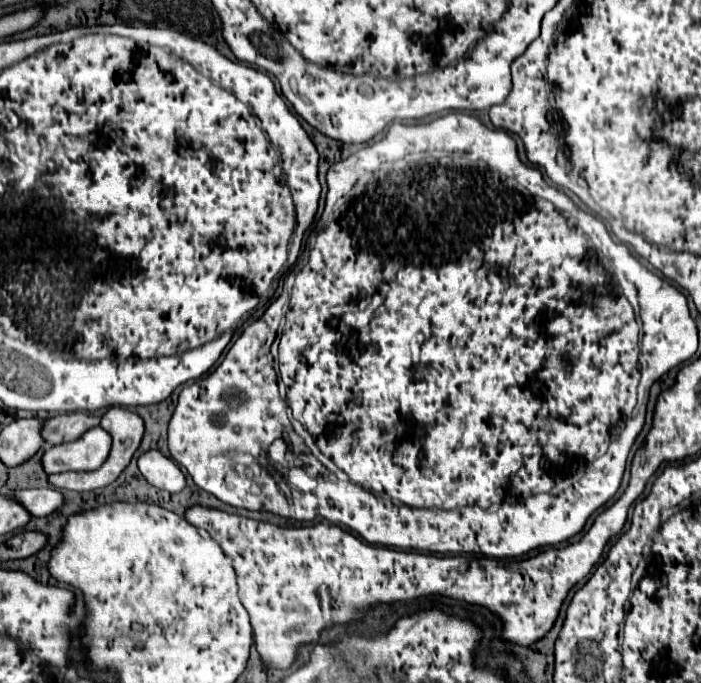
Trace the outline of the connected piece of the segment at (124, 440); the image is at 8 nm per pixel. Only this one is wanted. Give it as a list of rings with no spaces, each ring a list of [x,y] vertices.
[[[108,409],[102,419],[100,419],[100,427],[106,429],[112,437],[112,449],[110,449],[110,455],[108,459],[104,461],[104,465],[96,471],[78,471],[78,473],[58,473],[58,475],[50,475],[48,477],[48,483],[54,487],[54,489],[70,489],[70,491],[94,491],[94,489],[100,489],[100,487],[106,487],[110,485],[124,469],[126,465],[130,463],[134,451],[138,449],[140,441],[142,441],[142,435],[144,435],[144,421],[132,413],[132,411],[126,411],[126,409]]]

